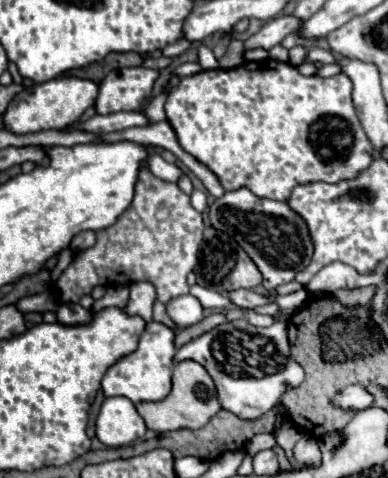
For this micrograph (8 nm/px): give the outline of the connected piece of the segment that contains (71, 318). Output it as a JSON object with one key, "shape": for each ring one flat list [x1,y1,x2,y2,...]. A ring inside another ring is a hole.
{"shape":[[60,304,58,310,56,310,56,316,58,316,58,322,62,324,84,324,90,320,92,312,82,308,80,304]]}

